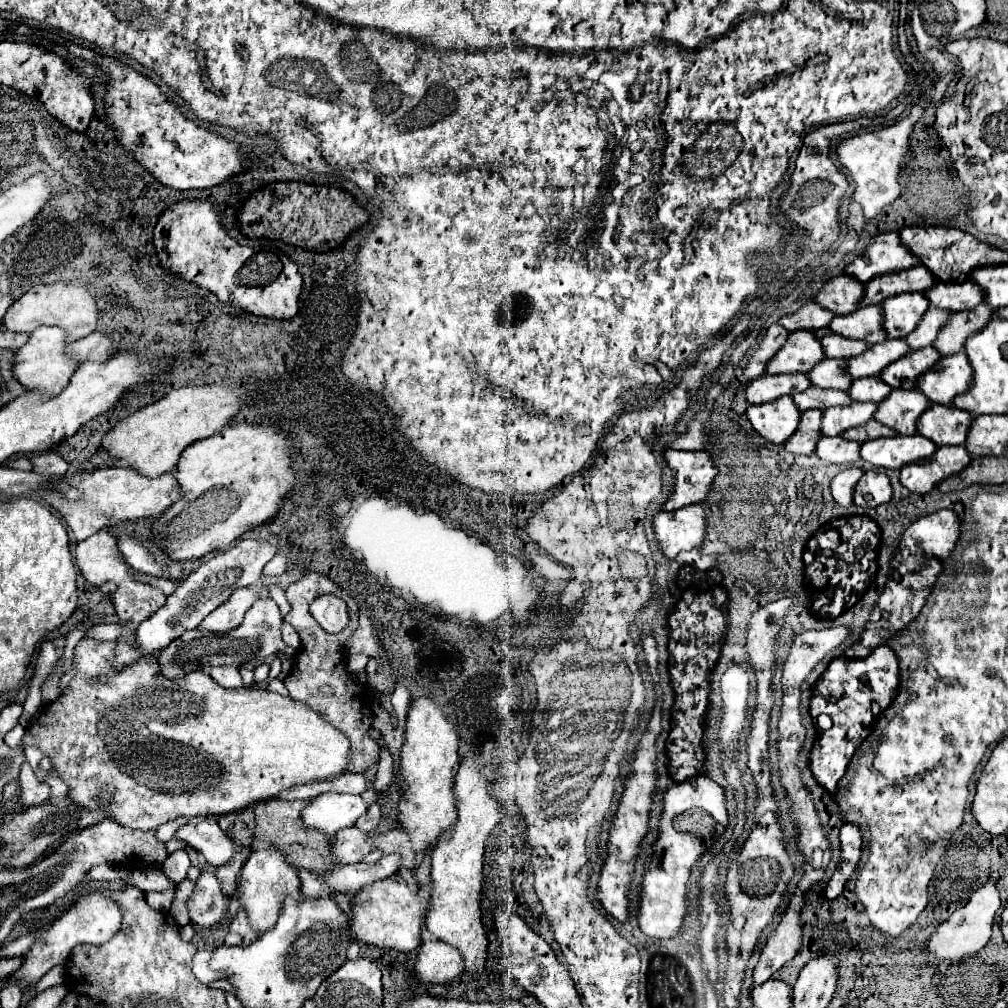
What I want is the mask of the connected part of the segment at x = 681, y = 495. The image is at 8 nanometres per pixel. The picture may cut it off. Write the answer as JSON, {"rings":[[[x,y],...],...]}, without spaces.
{"rings":[[[669,448],[665,458],[675,470],[675,490],[673,496],[663,504],[663,510],[679,510],[683,506],[703,502],[719,474],[711,454],[707,450],[683,452]]]}

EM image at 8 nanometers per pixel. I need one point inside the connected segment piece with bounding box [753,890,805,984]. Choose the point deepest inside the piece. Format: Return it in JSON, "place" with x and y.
{"place":[781,948]}

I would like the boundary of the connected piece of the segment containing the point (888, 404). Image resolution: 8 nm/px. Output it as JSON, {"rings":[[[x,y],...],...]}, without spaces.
{"rings":[[[893,390],[877,408],[875,412],[875,420],[883,422],[889,428],[895,428],[899,434],[917,434],[917,420],[921,418],[921,414],[931,406],[929,398],[925,398],[925,394],[921,394],[921,390]]]}

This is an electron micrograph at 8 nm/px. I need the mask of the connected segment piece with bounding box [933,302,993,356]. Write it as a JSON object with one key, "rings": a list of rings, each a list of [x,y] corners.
{"rings":[[[983,302],[973,310],[955,312],[939,332],[933,346],[941,352],[941,356],[965,352],[965,338],[971,338],[977,330],[981,330],[981,326],[989,322],[991,314],[993,314],[993,308],[987,302]]]}

